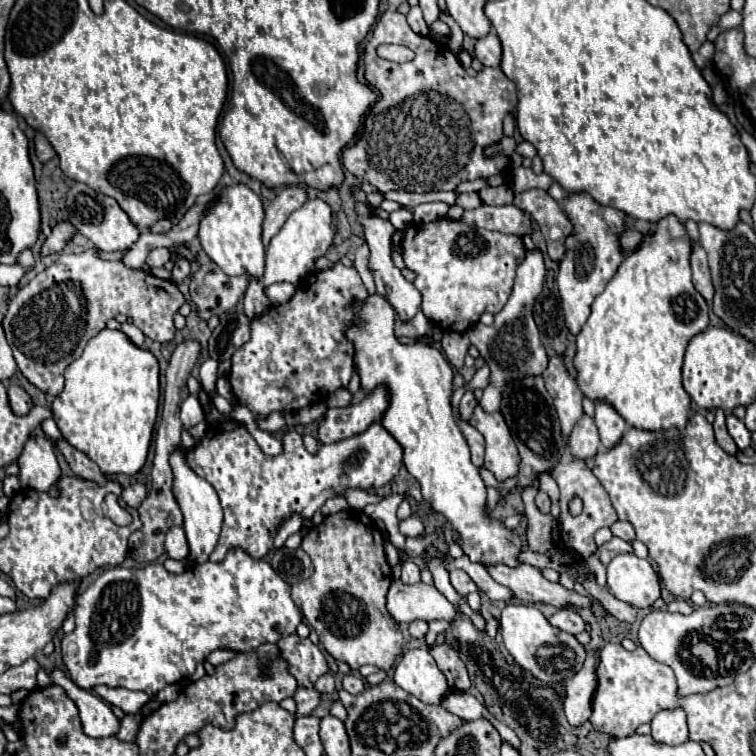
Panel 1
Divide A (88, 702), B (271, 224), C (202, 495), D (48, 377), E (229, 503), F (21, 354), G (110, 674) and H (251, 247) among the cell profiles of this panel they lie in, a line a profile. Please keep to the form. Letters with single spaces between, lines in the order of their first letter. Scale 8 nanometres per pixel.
A
B
C
D F
E
G
H

